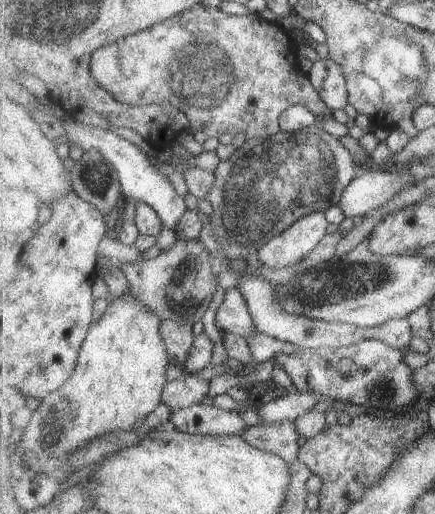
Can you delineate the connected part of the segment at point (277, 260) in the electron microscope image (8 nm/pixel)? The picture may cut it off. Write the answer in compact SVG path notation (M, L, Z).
M315 212L271 240L260 252L260 261L273 270L299 266L329 234L328 212Z

